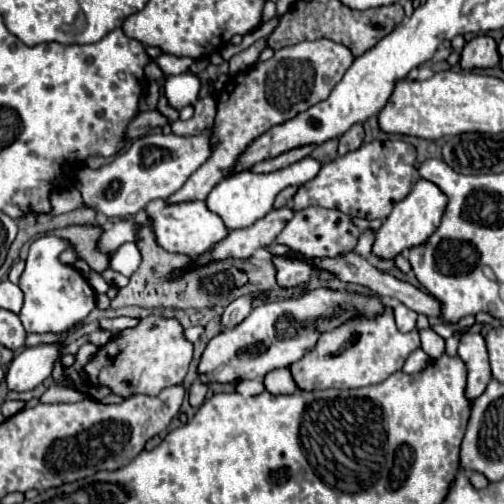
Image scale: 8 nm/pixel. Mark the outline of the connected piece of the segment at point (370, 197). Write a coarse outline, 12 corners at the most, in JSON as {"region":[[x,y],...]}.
{"region":[[365,143],[299,187],[319,205],[385,219],[417,181],[417,149]]}

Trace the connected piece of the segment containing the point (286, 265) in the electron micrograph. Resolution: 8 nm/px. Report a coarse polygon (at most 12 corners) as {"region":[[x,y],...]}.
{"region":[[273,257],[279,287],[303,285],[315,271],[321,279],[331,279],[323,269],[311,269],[301,261]]}

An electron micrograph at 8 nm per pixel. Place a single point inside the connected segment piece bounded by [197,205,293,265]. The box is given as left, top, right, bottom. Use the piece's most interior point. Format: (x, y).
(241, 243)

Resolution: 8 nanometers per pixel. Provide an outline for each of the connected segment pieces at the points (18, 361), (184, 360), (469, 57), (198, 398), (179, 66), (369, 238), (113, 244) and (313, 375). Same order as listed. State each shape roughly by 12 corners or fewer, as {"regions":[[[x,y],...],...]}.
{"regions":[[[45,343],[15,355],[11,391],[31,391],[51,377],[65,345]],[[139,317],[99,347],[85,385],[159,395],[193,359],[177,319]],[[489,35],[473,37],[461,53],[463,69],[499,65],[497,43]],[[191,385],[189,403],[199,407],[205,399],[207,385]],[[163,53],[155,63],[163,75],[179,75],[193,59]],[[371,229],[359,235],[355,245],[361,257],[371,259],[375,233]],[[121,219],[103,231],[99,247],[115,251],[133,241],[139,225]],[[393,309],[319,335],[289,365],[303,391],[385,381],[419,347]]]}

